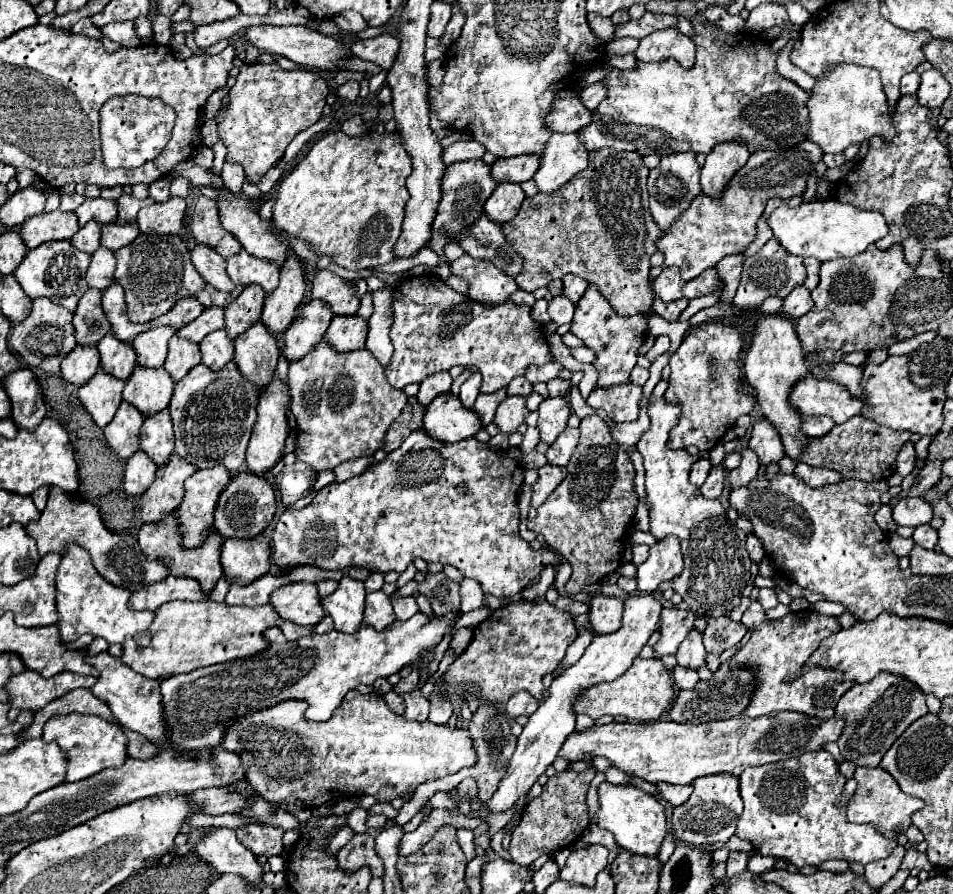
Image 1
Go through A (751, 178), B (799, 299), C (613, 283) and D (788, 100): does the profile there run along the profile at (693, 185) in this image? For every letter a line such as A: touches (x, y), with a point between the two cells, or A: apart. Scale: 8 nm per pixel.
A: touches (682, 212)
B: apart
C: touches (648, 204)
D: touches (679, 152)

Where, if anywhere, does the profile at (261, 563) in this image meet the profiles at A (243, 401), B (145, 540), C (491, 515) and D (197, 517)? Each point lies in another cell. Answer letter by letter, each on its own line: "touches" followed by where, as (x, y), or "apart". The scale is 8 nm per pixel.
A: apart
B: touches (220, 557)
C: touches (271, 549)
D: apart

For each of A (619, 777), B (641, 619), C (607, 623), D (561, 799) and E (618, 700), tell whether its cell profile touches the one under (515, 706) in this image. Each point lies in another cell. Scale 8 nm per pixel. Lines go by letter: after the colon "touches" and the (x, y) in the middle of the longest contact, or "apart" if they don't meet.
A: apart
B: touches (536, 709)
C: apart
D: apart
E: apart

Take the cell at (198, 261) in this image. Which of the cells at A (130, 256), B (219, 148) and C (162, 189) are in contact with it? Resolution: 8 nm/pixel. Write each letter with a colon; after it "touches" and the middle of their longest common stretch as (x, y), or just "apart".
A: touches (196, 269)
B: apart
C: apart

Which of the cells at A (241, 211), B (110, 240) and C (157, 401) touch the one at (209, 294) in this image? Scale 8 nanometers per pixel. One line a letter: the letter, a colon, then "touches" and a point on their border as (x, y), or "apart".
A: apart
B: apart
C: apart

